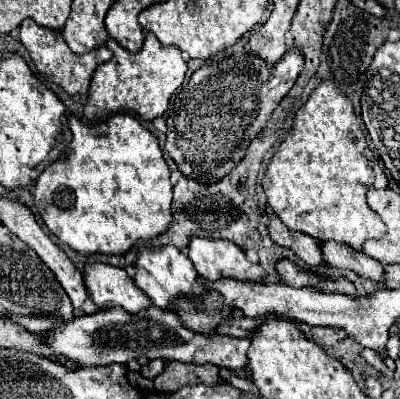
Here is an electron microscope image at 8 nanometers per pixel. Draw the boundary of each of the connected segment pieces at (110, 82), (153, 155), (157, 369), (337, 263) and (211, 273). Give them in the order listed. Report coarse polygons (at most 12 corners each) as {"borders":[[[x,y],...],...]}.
{"borders":[[[151,32],[139,52],[113,38],[83,108],[163,116],[187,62]],[[131,114],[69,116],[33,184],[47,228],[123,254],[171,224],[155,134]],[[149,360],[141,366],[145,378],[155,378],[161,374],[163,360]],[[323,242],[323,260],[381,282],[375,258],[339,242]],[[193,236],[187,256],[205,280],[259,282],[265,270],[231,240]]]}

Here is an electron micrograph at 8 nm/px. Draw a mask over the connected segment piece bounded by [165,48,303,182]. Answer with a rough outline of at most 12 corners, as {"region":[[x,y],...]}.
{"region":[[303,54],[205,62],[177,92],[165,148],[217,182],[293,88]]}

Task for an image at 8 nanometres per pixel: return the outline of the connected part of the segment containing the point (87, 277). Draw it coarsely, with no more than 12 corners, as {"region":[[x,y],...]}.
{"region":[[83,266],[83,282],[97,308],[129,314],[151,306],[123,268]]}

